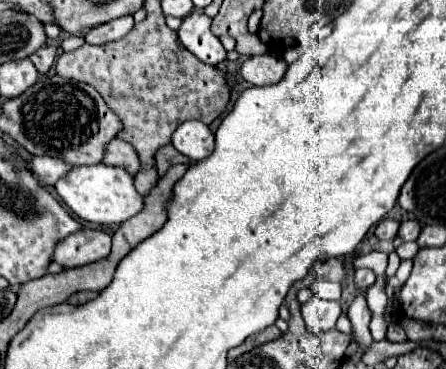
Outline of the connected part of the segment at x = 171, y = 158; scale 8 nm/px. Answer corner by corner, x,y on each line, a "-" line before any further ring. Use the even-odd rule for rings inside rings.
165,145
165,147
161,147
161,149
155,153
155,163
157,163
159,177
163,177
165,171
167,171
171,165
189,163
189,159
187,159
185,155
181,155
173,145

